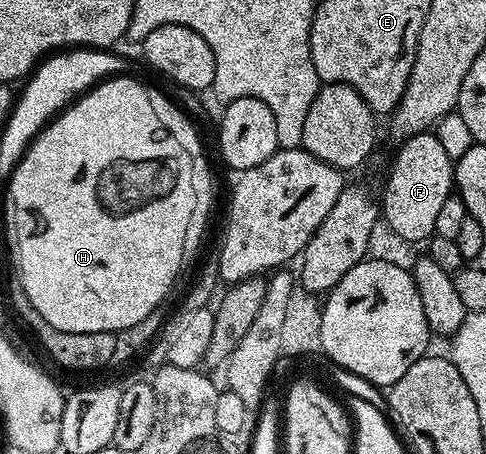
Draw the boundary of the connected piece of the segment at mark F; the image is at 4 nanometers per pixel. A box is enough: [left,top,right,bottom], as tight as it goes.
[380,131,455,243]

